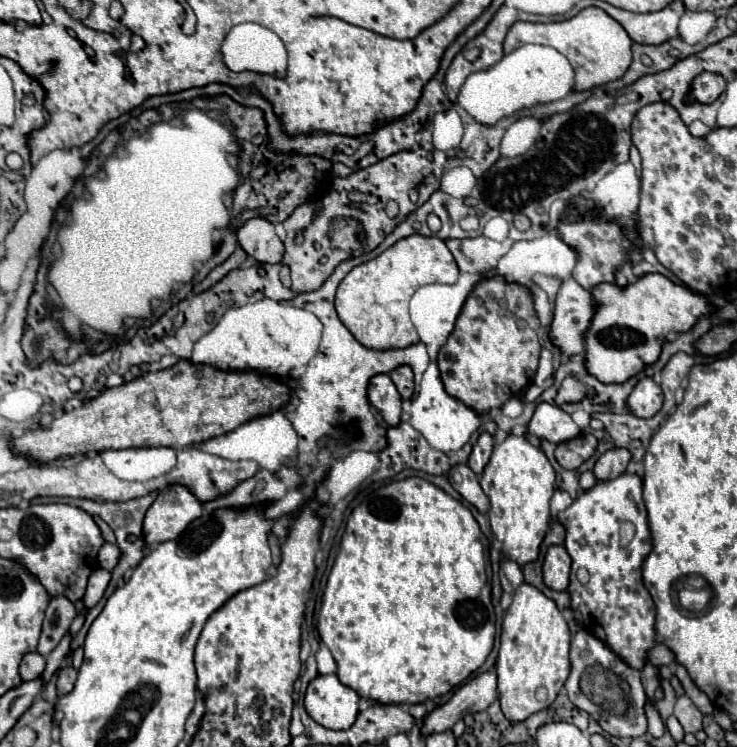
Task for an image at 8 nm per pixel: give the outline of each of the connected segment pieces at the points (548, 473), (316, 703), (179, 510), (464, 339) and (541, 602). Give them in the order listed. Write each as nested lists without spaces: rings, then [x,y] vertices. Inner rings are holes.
[[[509,434],[505,442],[495,444],[489,464],[481,476],[481,488],[489,496],[489,522],[493,535],[501,542],[505,558],[519,566],[539,558],[539,546],[549,530],[549,500],[555,492],[555,470],[541,448],[527,442],[525,436]]]
[[[335,674],[317,676],[305,694],[309,716],[331,730],[347,730],[359,714],[359,696],[353,688],[339,682]]]
[[[175,484],[161,490],[143,520],[145,552],[159,542],[177,538],[201,512],[201,502],[185,486]]]
[[[489,278],[481,280],[475,290],[469,294],[455,330],[451,332],[445,346],[439,350],[437,366],[441,372],[441,380],[445,386],[445,392],[453,396],[455,400],[467,404],[475,414],[487,414],[489,410],[501,408],[509,398],[521,396],[527,386],[533,384],[537,360],[539,360],[539,336],[537,336],[539,320],[533,310],[531,294],[519,284],[509,284],[503,278]]]
[[[525,582],[515,590],[513,602],[505,614],[507,616],[503,618],[503,626],[501,626],[501,648],[499,648],[497,666],[495,666],[497,678],[499,678],[499,702],[501,702],[501,710],[507,716],[507,720],[519,722],[519,720],[527,720],[527,716],[547,708],[555,700],[559,690],[563,688],[563,684],[569,676],[569,670],[571,670],[571,666],[569,666],[571,632],[567,628],[563,614],[557,610],[555,602],[549,600],[535,586],[525,584]]]

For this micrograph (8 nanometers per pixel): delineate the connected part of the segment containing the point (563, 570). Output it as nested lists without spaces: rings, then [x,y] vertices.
[[[551,546],[543,562],[543,580],[549,588],[565,592],[571,574],[571,556],[563,546]]]

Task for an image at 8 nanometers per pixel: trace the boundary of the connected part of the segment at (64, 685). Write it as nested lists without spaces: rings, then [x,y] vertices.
[[[63,666],[57,678],[57,692],[59,694],[71,692],[71,688],[75,686],[75,680],[77,680],[77,672],[73,670],[73,666]]]

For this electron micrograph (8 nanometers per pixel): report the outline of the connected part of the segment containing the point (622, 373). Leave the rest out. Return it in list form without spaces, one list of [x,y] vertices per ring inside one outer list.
[[[643,274],[635,282],[627,284],[627,288],[619,288],[615,282],[597,284],[595,288],[591,288],[591,296],[595,296],[595,316],[591,318],[591,324],[585,332],[587,348],[583,360],[587,364],[587,372],[603,384],[623,384],[631,376],[643,372],[647,366],[657,362],[663,340],[669,336],[669,332],[689,332],[691,324],[695,324],[699,316],[709,316],[717,310],[717,306],[709,298],[689,290],[687,286],[671,282],[663,274]]]

